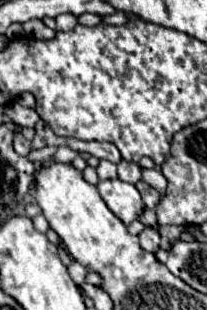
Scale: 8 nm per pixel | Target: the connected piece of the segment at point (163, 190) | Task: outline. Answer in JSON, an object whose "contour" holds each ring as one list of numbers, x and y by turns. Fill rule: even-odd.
{"contour":[[159,168,143,170,143,180,145,180,149,186,153,186,161,196,165,196,165,194,167,194,167,180,165,180,165,176,161,174,161,170,159,170]]}

